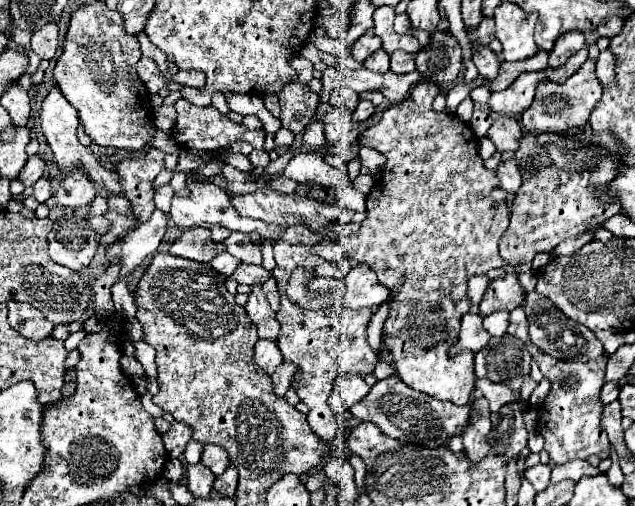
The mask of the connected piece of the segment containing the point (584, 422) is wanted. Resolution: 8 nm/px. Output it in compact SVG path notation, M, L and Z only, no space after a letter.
M518 307L510 311L510 323L508 333L522 339L526 345L530 345L532 357L538 361L542 375L552 383L550 395L544 399L542 407L538 409L538 431L544 437L544 449L548 451L550 459L558 465L572 461L572 459L586 459L590 455L596 455L600 459L610 457L610 441L606 433L600 427L600 413L602 403L598 401L600 389L604 385L604 367L606 367L606 355L602 355L598 361L590 363L566 363L552 359L550 355L536 349L536 345L530 343L528 335L528 319L524 313L524 307Z

